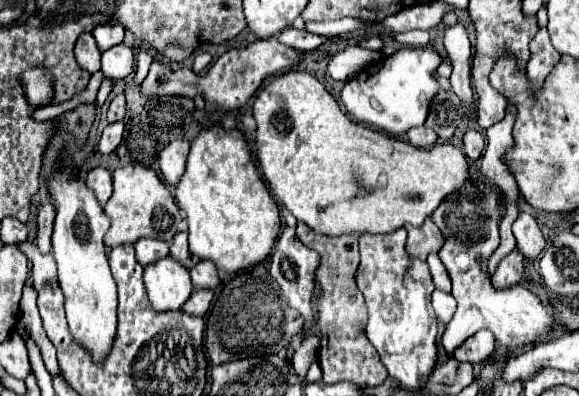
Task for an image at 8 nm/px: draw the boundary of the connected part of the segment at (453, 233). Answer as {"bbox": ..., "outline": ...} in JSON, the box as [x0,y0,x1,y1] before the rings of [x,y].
{"bbox":[430,178,554,356],"outline":[[[470,178],[460,190],[456,190],[456,194],[444,198],[444,202],[430,216],[438,230],[444,234],[444,246],[438,250],[438,256],[450,274],[452,296],[458,302],[456,314],[446,324],[446,330],[442,334],[442,346],[448,356],[452,356],[456,346],[464,344],[468,336],[476,334],[482,328],[494,332],[494,338],[500,342],[500,346],[516,350],[532,346],[542,330],[554,322],[554,316],[526,286],[518,284],[508,290],[496,290],[490,282],[488,258],[500,244],[500,202],[502,192],[498,186]]]}

